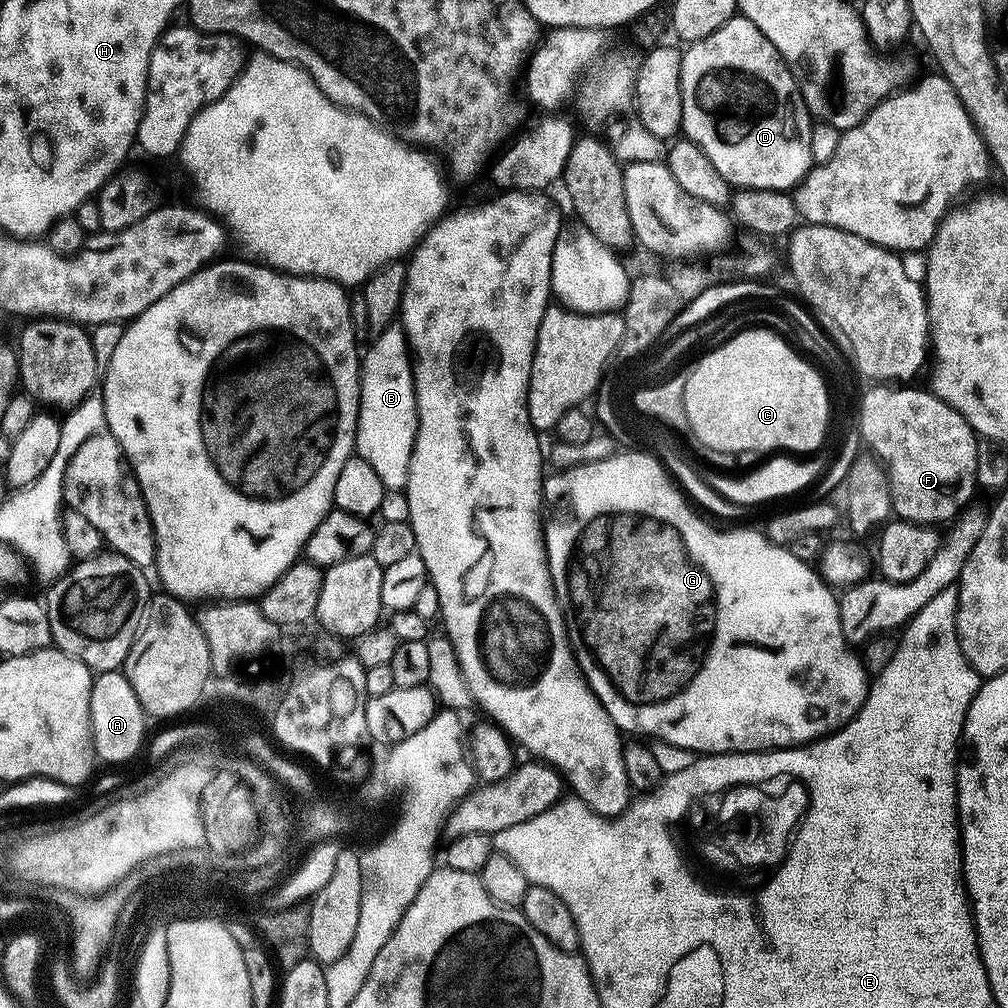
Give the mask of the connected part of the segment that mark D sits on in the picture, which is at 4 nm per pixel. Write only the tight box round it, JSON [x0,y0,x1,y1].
[680,14,814,192]

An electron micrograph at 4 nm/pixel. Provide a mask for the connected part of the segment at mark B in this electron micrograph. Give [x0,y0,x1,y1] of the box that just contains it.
[355,326,416,490]

